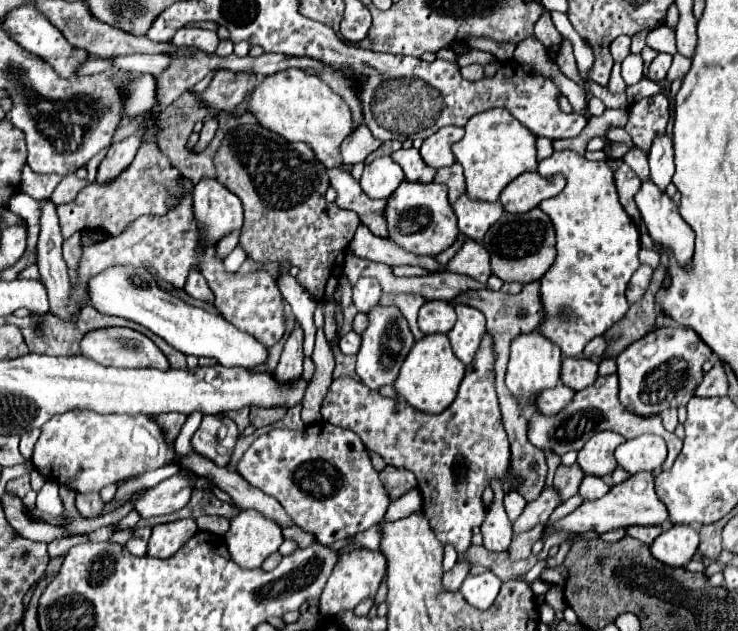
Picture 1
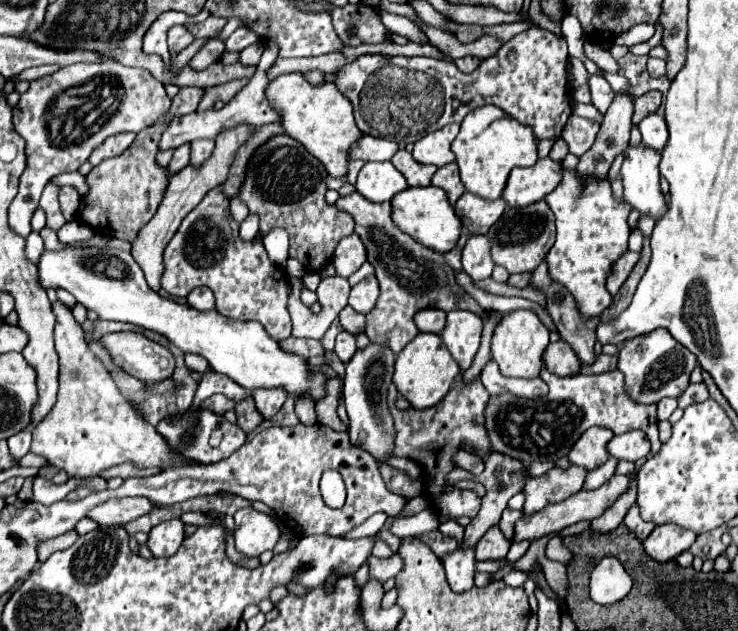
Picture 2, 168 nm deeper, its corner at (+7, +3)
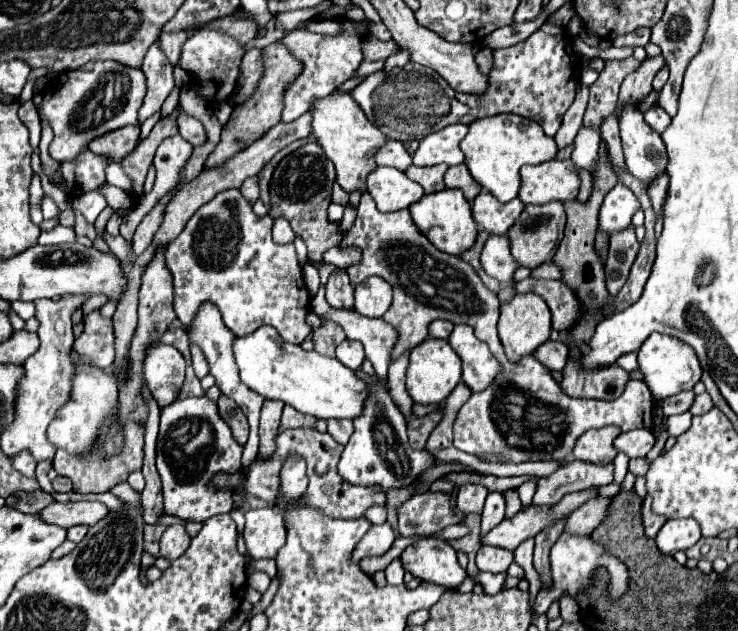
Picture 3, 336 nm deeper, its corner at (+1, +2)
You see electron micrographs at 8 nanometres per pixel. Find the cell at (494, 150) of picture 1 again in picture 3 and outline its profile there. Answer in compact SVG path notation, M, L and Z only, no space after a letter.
M498 114L490 118L478 118L468 126L460 148L464 152L464 164L468 166L472 178L494 194L500 202L510 202L518 196L520 174L518 170L524 164L542 164L552 160L558 152L554 138L546 136L538 122L514 114Z

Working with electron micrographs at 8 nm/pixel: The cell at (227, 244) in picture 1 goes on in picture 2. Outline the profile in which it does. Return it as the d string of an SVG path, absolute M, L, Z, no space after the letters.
M232 197L230 199L230 211L232 211L232 215L234 215L234 219L238 221L238 223L242 223L246 217L248 217L248 207L240 201L240 199L236 199L236 197Z

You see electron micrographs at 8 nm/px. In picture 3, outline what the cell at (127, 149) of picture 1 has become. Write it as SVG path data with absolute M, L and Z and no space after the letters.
M124 126L120 130L114 130L96 138L90 144L90 152L98 156L110 156L112 162L120 162L126 154L130 154L136 148L138 138L140 138L138 126Z

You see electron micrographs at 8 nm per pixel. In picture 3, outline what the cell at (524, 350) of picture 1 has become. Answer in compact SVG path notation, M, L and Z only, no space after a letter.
M516 294L508 304L500 306L498 336L504 346L506 358L510 358L510 364L518 364L518 360L522 360L524 356L534 354L536 348L550 338L550 330L550 310L538 294Z

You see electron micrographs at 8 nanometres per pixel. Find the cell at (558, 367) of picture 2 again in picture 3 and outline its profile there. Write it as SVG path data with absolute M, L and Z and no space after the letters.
M544 342L534 356L548 368L548 370L564 370L566 362L568 362L568 346L564 342Z

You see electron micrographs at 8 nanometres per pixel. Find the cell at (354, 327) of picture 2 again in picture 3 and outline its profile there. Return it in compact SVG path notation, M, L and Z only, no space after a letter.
M320 287L312 300L312 310L326 320L338 322L350 340L360 340L376 374L386 376L390 366L390 350L396 342L396 330L390 324L382 318L358 316L356 310L334 310L325 298L325 287Z

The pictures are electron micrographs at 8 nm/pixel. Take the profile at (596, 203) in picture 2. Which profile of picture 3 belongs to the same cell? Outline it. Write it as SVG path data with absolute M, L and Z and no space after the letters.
M620 182L606 194L602 206L600 206L600 222L598 230L606 232L608 236L614 232L622 232L622 228L628 228L632 222L632 216L638 212L640 204L634 192L630 188L622 186Z

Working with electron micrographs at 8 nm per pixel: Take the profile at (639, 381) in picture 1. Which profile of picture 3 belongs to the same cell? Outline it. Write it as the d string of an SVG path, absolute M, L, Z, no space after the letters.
M652 334L646 338L642 348L638 350L638 370L642 372L644 382L650 388L652 396L660 400L666 396L674 396L678 392L692 390L702 376L696 352L688 344L682 344L682 340L666 334Z

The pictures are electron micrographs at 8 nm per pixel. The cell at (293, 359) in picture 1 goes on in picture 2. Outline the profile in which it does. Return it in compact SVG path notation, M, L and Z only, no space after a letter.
M256 389L256 391L252 391L252 399L256 403L258 413L264 419L270 419L280 411L282 403L286 401L286 395L280 389Z

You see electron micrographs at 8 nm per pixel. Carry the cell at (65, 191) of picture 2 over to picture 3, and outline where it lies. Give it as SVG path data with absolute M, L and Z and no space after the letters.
M74 210L75 224L74 230L77 236L86 236L94 241L96 238L96 231L93 224L88 224L84 216L78 211Z

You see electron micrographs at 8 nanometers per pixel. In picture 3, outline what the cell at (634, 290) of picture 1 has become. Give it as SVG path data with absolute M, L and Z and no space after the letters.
M634 226L610 236L610 248L606 260L606 288L610 296L616 296L624 286L624 282L628 280L628 272L636 260L638 248L640 242L634 236Z

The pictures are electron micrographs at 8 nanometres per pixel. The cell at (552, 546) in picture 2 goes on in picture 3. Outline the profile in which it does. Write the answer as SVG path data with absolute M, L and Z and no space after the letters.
M562 534L556 544L552 546L552 552L550 552L550 564L552 564L552 580L554 580L554 586L552 590L540 590L536 600L534 600L534 612L536 614L544 614L550 604L554 600L558 600L564 592L568 592L570 596L576 596L582 588L586 588L590 582L592 582L592 572L598 568L598 566L606 566L614 560L612 554L608 554L600 544L592 542L590 536L572 536L572 534Z

